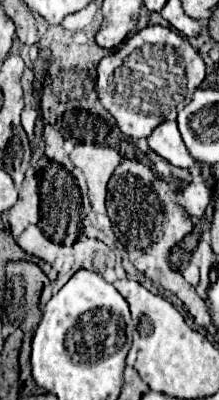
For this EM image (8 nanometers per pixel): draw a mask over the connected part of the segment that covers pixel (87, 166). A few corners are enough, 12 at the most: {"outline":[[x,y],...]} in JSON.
{"outline":[[76,143],[71,162],[85,172],[95,214],[105,212],[107,182],[117,150]]}

